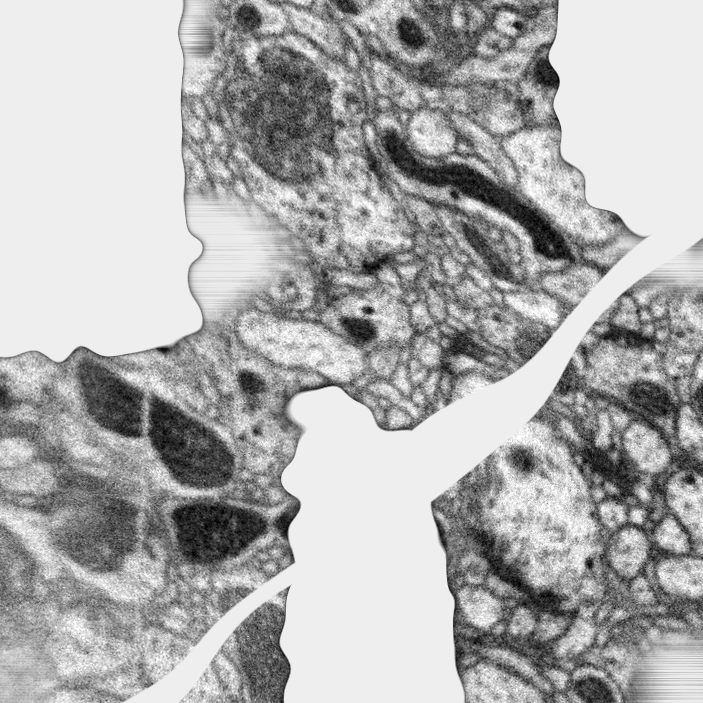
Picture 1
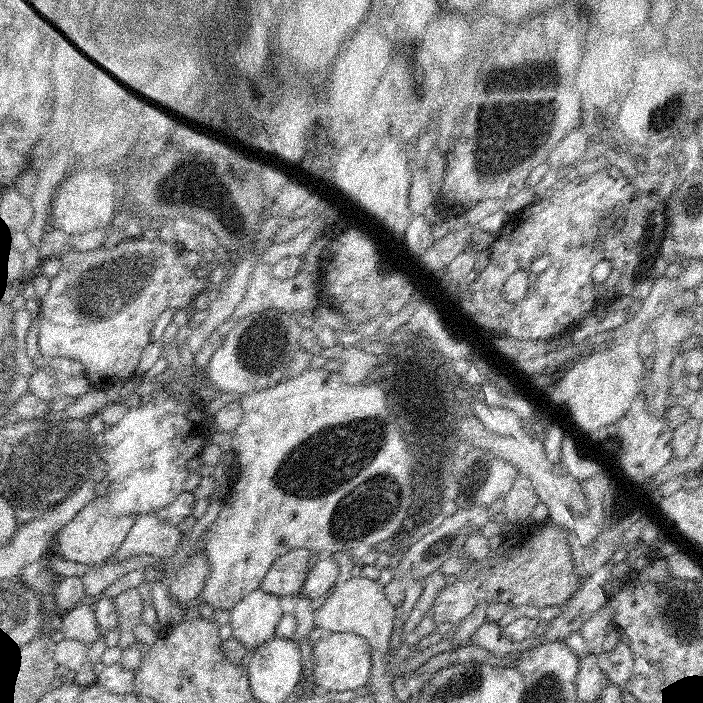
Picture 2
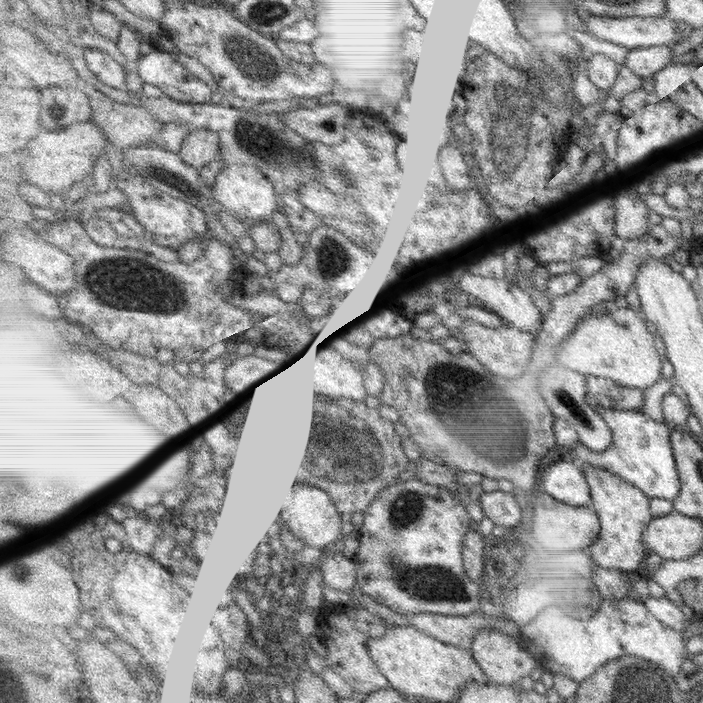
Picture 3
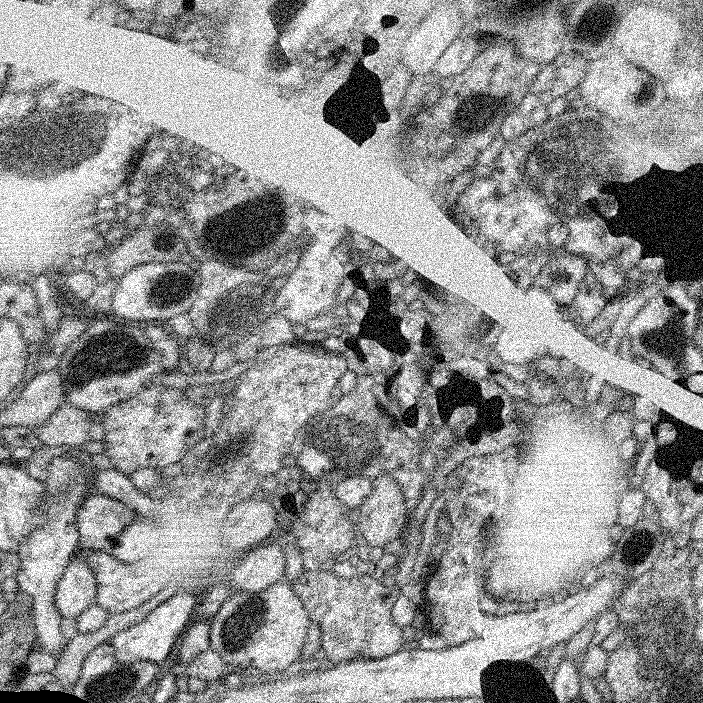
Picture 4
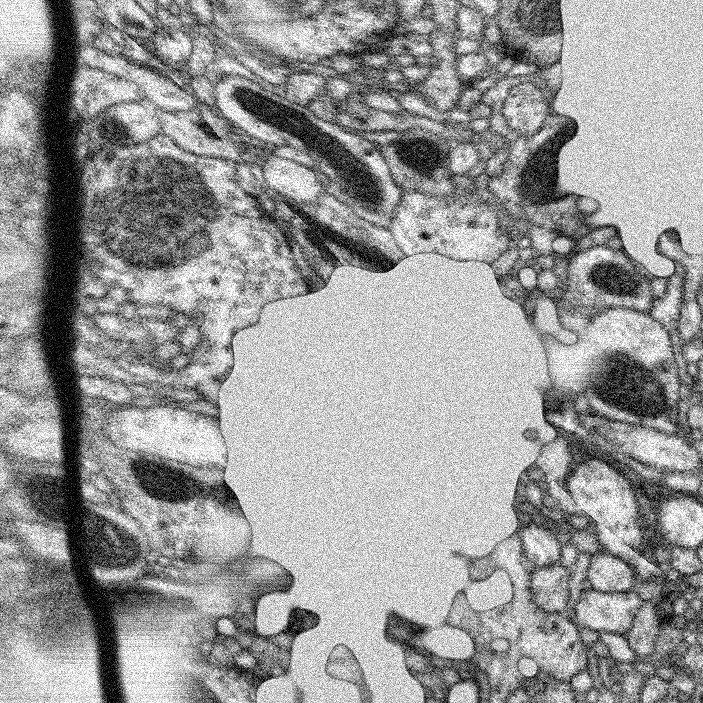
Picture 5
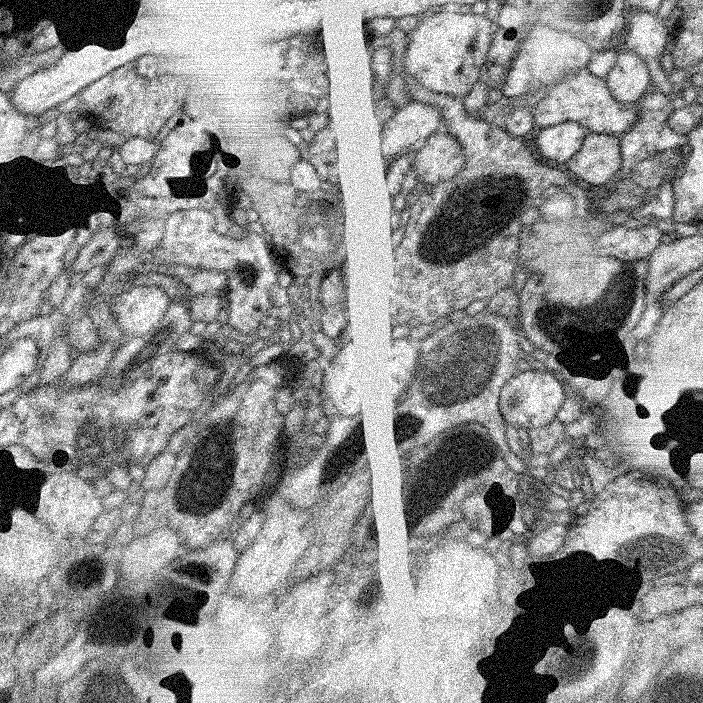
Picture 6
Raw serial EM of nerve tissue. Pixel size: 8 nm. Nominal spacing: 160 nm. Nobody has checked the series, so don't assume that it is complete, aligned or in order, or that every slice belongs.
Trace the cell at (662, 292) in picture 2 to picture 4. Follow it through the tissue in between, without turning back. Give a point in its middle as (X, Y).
(522, 342)

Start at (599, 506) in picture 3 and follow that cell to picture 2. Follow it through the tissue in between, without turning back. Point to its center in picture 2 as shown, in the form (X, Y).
(342, 662)

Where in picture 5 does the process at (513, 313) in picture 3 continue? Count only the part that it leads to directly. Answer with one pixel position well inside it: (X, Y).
(657, 449)

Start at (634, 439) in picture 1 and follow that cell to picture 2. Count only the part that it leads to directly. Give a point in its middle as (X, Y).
(359, 606)

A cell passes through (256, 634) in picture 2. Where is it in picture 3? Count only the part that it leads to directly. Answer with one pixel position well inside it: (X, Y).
(675, 537)

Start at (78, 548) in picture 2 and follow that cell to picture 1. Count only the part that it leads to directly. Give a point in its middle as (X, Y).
(484, 698)

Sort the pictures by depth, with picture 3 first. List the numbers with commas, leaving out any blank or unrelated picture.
3, 6, 4, 1, 5, 2

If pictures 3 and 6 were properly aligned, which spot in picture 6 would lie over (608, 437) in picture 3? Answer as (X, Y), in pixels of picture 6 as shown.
(526, 96)

